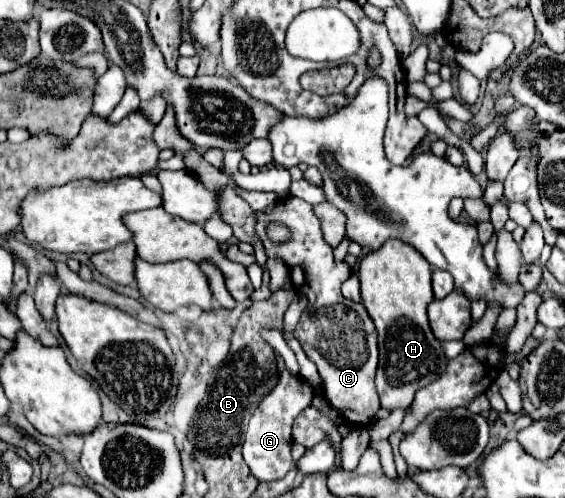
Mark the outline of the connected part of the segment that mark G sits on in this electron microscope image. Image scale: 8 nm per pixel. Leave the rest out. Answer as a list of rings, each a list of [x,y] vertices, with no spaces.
[[[288,369],[280,373],[280,379],[276,387],[260,401],[258,409],[254,411],[248,431],[246,431],[246,441],[244,441],[244,461],[250,467],[250,471],[258,477],[258,481],[274,481],[282,479],[294,465],[294,459],[290,455],[292,447],[292,423],[294,419],[312,403],[314,389],[312,385],[300,377],[292,375]]]

